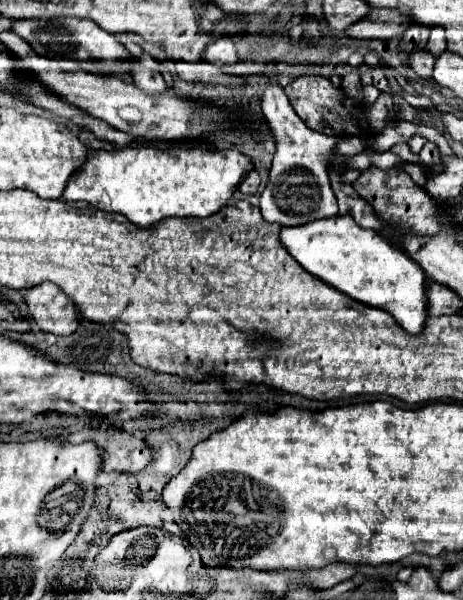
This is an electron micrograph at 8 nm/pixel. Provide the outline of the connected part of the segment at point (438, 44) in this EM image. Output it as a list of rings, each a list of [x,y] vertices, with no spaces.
[[[440,26],[432,28],[430,40],[428,40],[428,44],[424,46],[424,50],[426,50],[426,52],[430,52],[430,54],[434,54],[436,58],[446,50],[446,38],[444,38],[444,30],[442,30]]]

